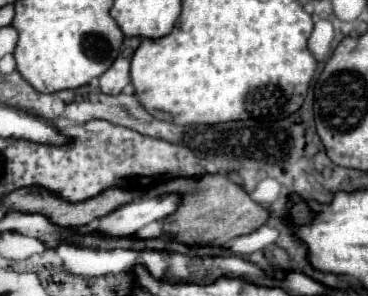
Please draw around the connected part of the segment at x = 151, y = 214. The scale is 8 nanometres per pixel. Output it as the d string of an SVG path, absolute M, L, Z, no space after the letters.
M160 195L122 205L122 209L114 209L114 213L98 219L96 233L106 237L157 238L166 217L178 207L178 201L178 195Z

